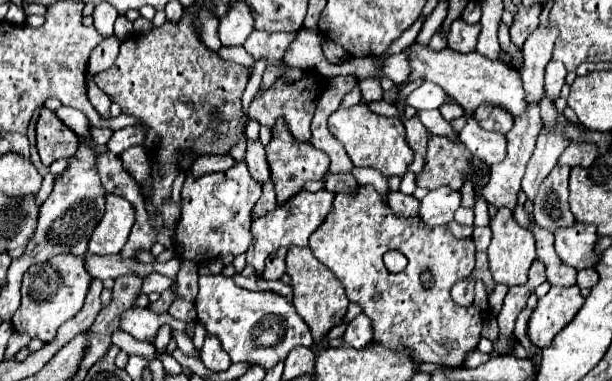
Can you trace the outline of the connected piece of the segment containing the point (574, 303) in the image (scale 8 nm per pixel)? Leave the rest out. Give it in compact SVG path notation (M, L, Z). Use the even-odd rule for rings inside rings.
M552 286L550 292L538 300L538 306L530 316L528 322L530 340L538 348L550 346L552 338L574 320L582 304L584 298L578 286L570 286L570 288Z

